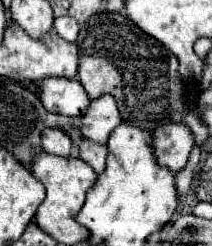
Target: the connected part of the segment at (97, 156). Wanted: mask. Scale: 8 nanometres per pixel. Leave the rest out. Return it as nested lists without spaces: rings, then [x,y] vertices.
[[[82,139],[80,143],[80,157],[96,171],[102,173],[106,167],[106,155],[108,155],[108,147],[100,145],[100,143],[92,143],[88,139]]]

